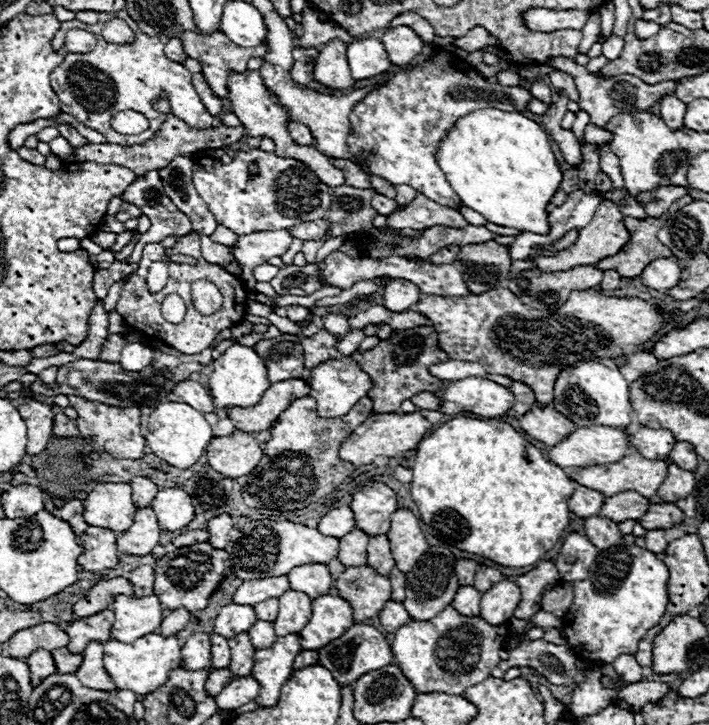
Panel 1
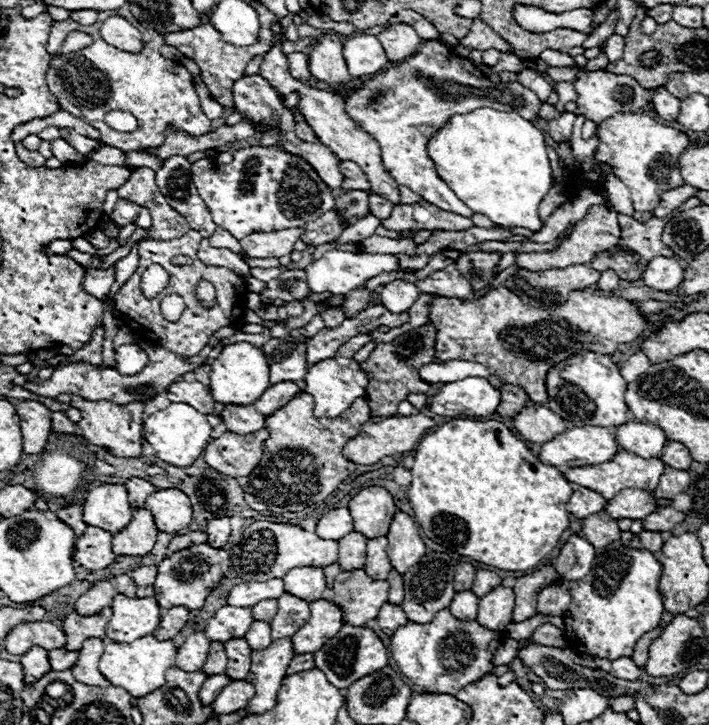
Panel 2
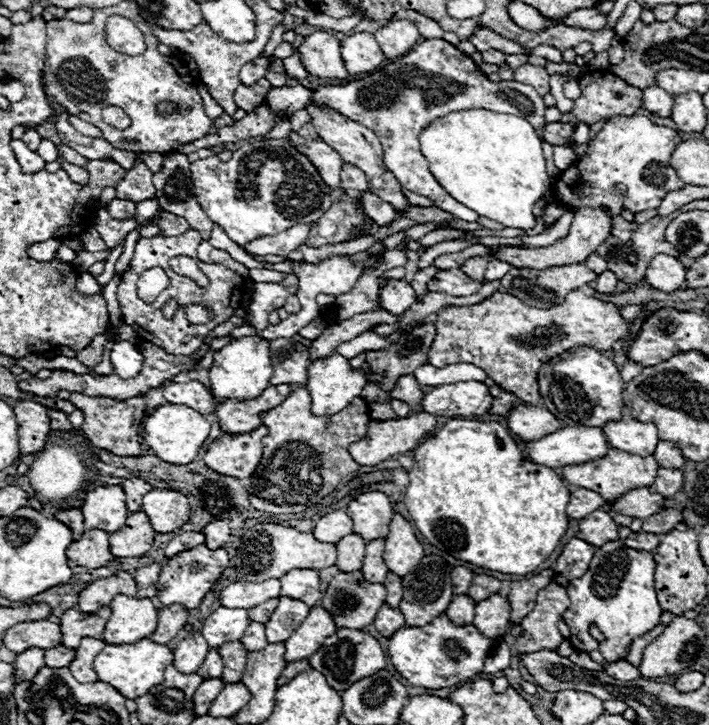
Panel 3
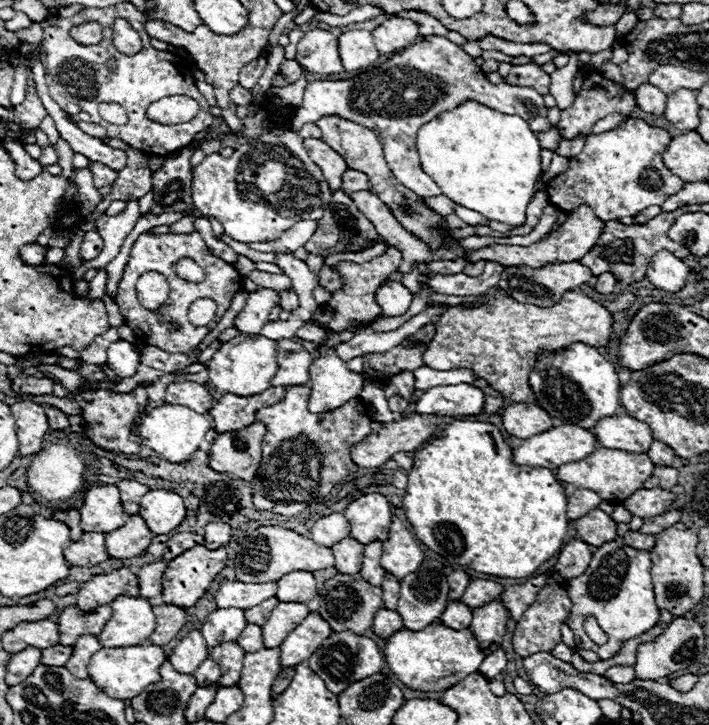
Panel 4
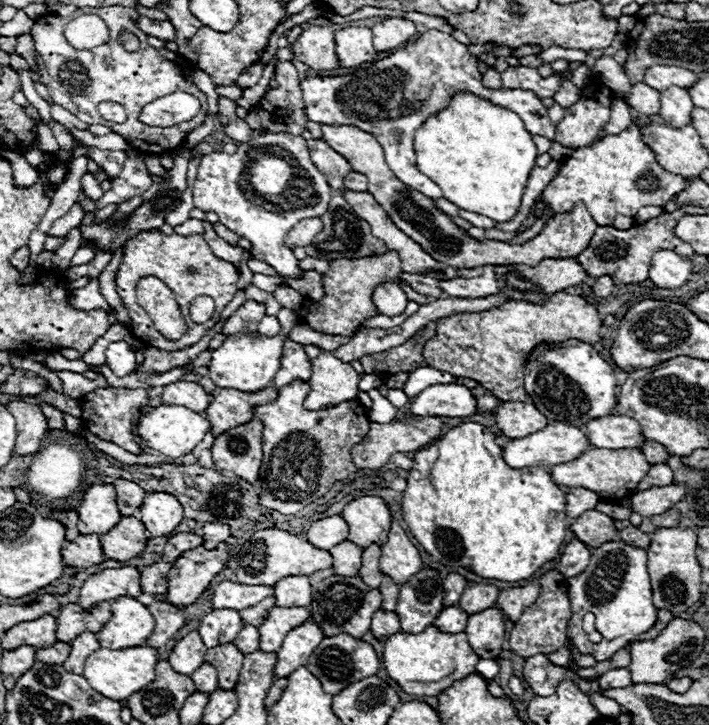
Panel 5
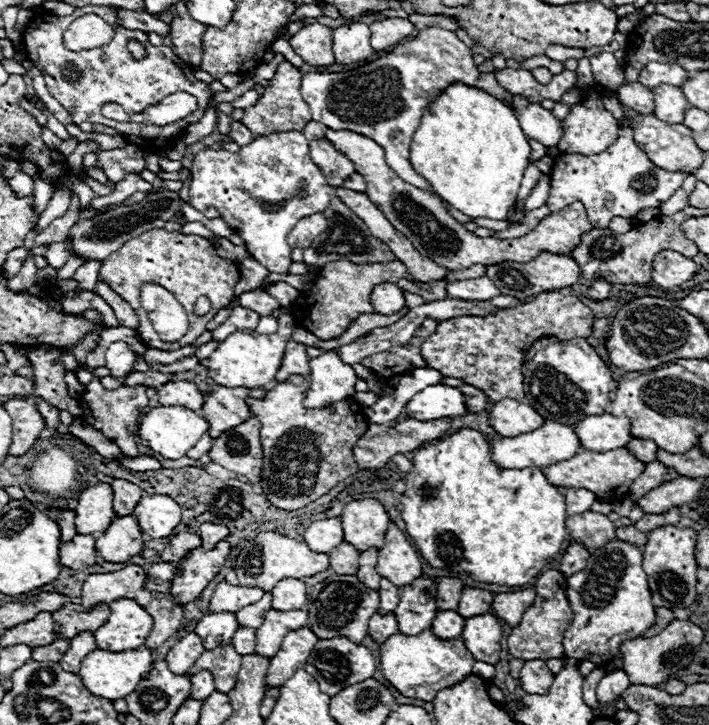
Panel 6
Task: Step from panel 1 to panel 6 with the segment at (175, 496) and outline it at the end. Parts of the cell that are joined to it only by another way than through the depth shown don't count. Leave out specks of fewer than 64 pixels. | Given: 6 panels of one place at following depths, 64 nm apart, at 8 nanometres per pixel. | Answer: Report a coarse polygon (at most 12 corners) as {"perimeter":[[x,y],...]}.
{"perimeter":[[152,494],[132,516],[144,536],[168,538],[182,510],[170,496]]}

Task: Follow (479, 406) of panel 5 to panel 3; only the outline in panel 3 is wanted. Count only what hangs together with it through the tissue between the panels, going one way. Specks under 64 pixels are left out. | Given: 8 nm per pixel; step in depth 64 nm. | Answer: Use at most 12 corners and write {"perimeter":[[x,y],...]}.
{"perimeter":[[490,386],[494,396],[490,414],[506,414],[520,400],[498,386]]}

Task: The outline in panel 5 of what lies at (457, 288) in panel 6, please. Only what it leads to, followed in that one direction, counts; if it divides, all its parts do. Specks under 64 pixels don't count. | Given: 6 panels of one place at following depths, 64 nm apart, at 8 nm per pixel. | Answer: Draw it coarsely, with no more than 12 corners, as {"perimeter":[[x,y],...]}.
{"perimeter":[[492,266],[478,278],[442,280],[440,288],[456,298],[498,294]]}

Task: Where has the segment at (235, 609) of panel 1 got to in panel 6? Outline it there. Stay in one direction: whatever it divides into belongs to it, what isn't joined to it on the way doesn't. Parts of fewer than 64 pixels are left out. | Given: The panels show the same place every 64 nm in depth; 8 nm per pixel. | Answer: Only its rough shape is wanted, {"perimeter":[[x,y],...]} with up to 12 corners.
{"perimeter":[[232,612],[206,614],[194,628],[206,650],[228,646],[240,624]]}

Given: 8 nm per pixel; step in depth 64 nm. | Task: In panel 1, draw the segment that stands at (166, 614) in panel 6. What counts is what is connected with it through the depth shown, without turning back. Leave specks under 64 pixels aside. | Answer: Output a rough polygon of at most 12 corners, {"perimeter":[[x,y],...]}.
{"perimeter":[[186,608],[166,612],[158,632],[174,636],[188,624]]}

